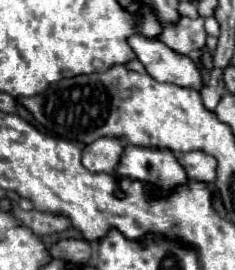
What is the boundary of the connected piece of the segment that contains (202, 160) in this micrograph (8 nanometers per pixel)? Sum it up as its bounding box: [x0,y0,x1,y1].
[182,151,216,183]

